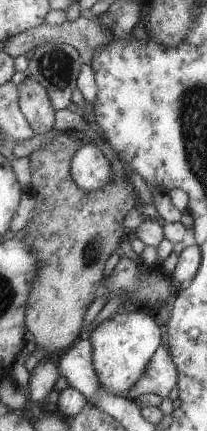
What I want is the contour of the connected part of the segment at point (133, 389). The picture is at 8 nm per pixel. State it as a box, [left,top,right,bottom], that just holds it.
[124,346,177,401]

